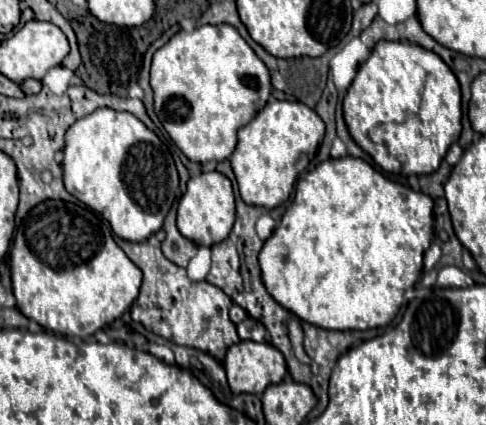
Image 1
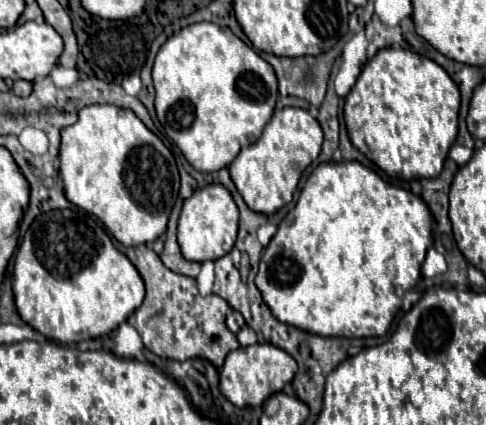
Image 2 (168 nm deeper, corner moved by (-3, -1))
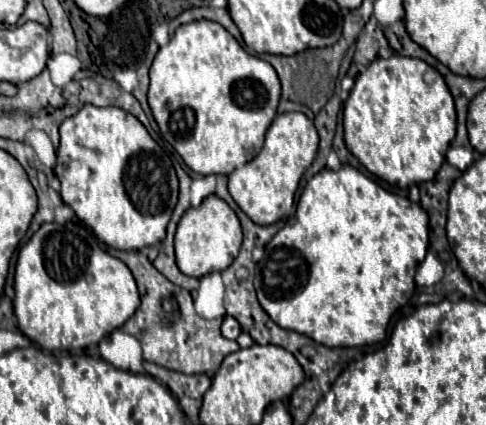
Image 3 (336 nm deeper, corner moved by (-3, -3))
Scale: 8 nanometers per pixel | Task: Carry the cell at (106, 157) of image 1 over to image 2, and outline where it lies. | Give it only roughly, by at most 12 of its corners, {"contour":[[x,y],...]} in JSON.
{"contour":[[130,109],[62,129],[68,201],[126,247],[166,231],[170,149]]}

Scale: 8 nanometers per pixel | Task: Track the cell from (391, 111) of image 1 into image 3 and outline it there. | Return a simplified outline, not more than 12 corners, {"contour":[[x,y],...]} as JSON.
{"contour":[[374,59],[344,103],[376,177],[432,181],[454,99],[420,59]]}

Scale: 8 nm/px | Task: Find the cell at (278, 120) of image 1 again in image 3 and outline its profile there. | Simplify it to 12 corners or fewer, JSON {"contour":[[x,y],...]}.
{"contour":[[282,113],[256,159],[228,175],[260,225],[290,213],[318,151],[304,113]]}

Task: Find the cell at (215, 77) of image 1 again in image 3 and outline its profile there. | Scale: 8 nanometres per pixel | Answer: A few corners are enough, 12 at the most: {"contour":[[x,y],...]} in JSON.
{"contour":[[214,21],[150,67],[162,137],[200,175],[264,143],[274,67]]}

